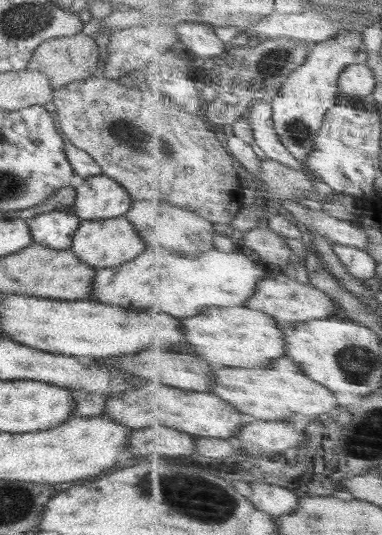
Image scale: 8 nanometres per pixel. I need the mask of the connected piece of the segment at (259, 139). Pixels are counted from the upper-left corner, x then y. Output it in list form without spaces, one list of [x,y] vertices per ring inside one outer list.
[[[258,103],[249,115],[254,137],[258,146],[266,153],[268,159],[277,160],[285,165],[294,167],[295,170],[308,171],[307,165],[287,148],[274,122],[274,107],[272,103]]]

